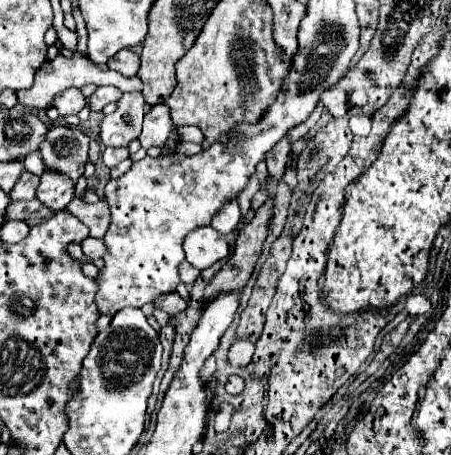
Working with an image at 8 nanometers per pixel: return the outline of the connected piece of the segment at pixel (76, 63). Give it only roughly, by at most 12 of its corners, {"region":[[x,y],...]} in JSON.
{"region":[[57,55],[17,91],[27,109],[47,109],[69,87],[113,85],[141,91],[139,77],[97,69],[85,55]]}

